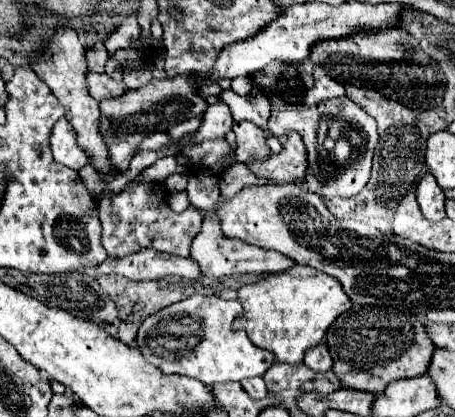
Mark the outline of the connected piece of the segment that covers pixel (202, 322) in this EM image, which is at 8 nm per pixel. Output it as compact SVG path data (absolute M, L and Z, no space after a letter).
M193 295L185 301L165 307L157 315L143 321L137 335L137 347L143 357L159 367L163 373L175 373L193 377L209 387L225 381L241 381L245 377L259 377L275 363L275 357L267 349L259 349L249 343L245 333L235 333L231 323L243 313L237 299L225 301L217 295Z

